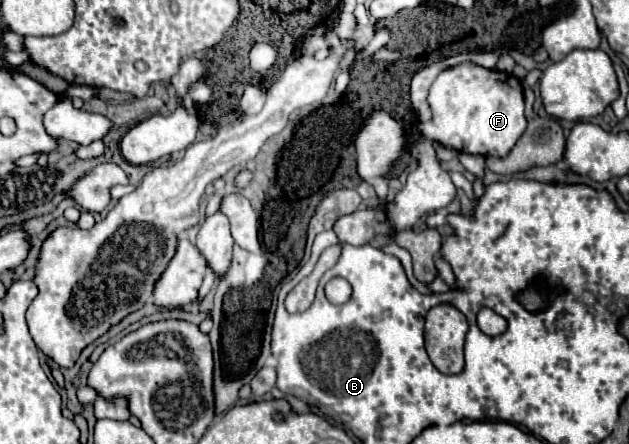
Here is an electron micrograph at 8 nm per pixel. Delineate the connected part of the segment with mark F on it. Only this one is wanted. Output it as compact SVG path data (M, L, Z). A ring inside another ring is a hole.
M460 63L442 71L430 87L432 119L420 125L422 135L460 153L506 157L526 129L520 81L504 71L490 71L476 63Z

